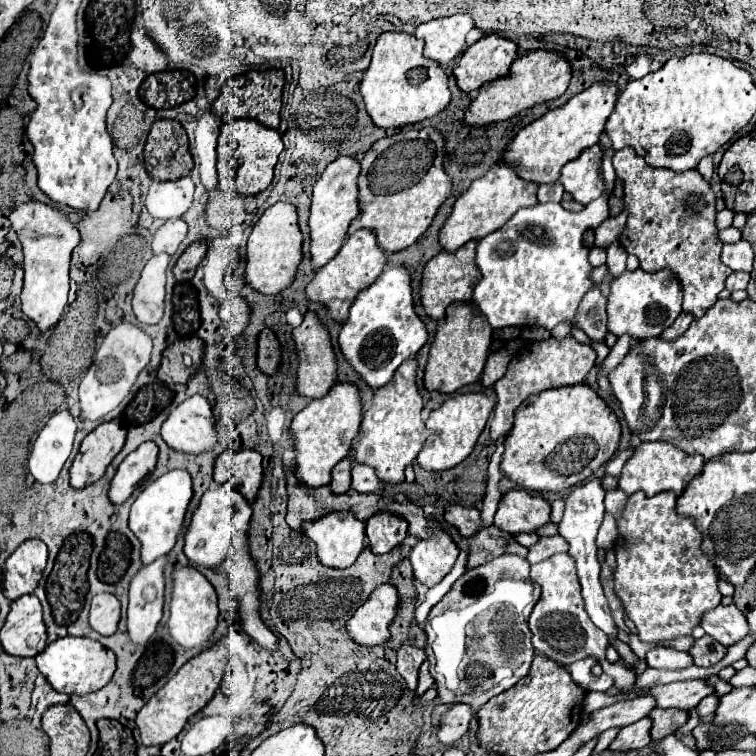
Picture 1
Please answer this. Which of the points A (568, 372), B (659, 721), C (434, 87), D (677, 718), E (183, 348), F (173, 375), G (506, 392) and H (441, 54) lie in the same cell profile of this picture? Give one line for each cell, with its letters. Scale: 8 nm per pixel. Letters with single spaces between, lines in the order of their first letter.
A G
B D
C
E F
H

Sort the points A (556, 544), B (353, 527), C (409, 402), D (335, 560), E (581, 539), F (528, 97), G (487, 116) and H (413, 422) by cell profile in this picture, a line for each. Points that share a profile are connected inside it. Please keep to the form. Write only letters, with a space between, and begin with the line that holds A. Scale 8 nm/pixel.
A
B D
C H
E
F G

